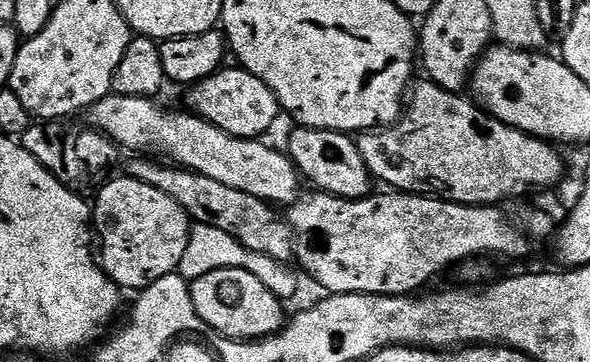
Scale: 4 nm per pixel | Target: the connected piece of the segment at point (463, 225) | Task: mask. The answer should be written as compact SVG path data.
M326 193L314 194L300 194L299 198L286 208L285 218L291 224L291 229L295 233L295 259L297 263L300 263L324 287L324 292L333 295L393 295L396 297L407 297L412 293L418 292L415 290L418 287L425 286L430 279L437 278L442 271L449 270L454 263L465 262L464 264L466 264L468 261L475 261L483 257L479 255L504 255L507 259L519 259L527 251L526 237L499 212L500 208L495 205L470 207L464 203L451 203L447 199L437 199L410 193L387 193L391 195L372 193L366 199L339 199L336 195L328 195Z

